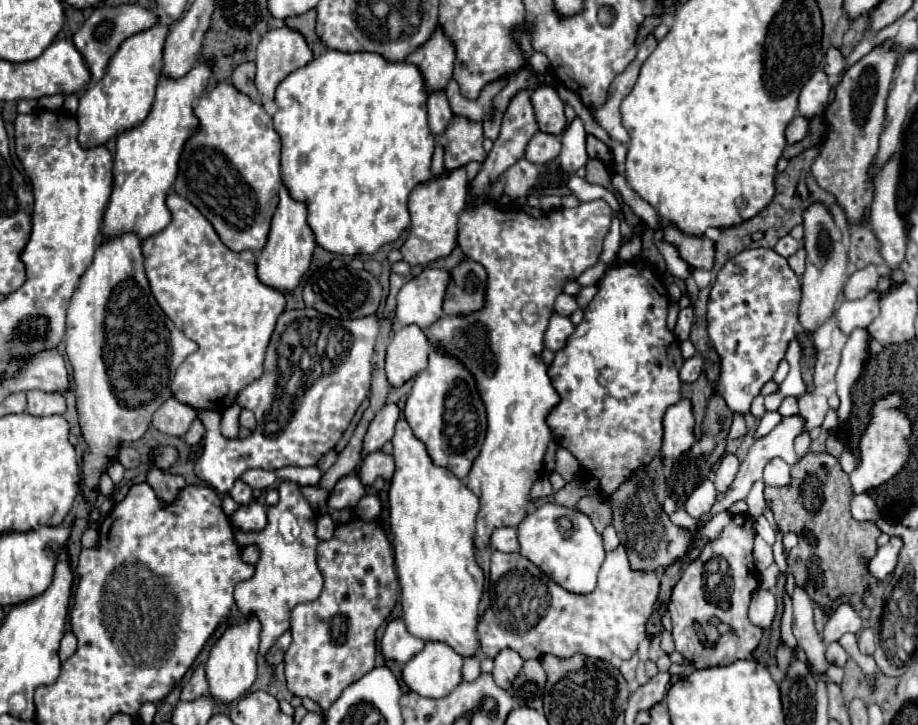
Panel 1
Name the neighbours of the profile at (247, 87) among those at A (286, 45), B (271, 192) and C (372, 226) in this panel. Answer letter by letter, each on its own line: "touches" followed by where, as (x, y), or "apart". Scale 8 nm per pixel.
A: touches (254, 82)
B: touches (242, 93)
C: apart

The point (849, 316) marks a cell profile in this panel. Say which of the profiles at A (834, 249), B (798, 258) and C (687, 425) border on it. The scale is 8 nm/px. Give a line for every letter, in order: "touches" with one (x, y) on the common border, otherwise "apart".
A: touches (836, 308)
B: apart
C: apart

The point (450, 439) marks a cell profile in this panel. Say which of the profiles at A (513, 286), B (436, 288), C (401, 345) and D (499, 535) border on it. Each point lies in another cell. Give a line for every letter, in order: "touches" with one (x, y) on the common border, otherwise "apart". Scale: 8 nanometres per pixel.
A: touches (479, 398)
B: apart
C: touches (425, 367)
D: apart

